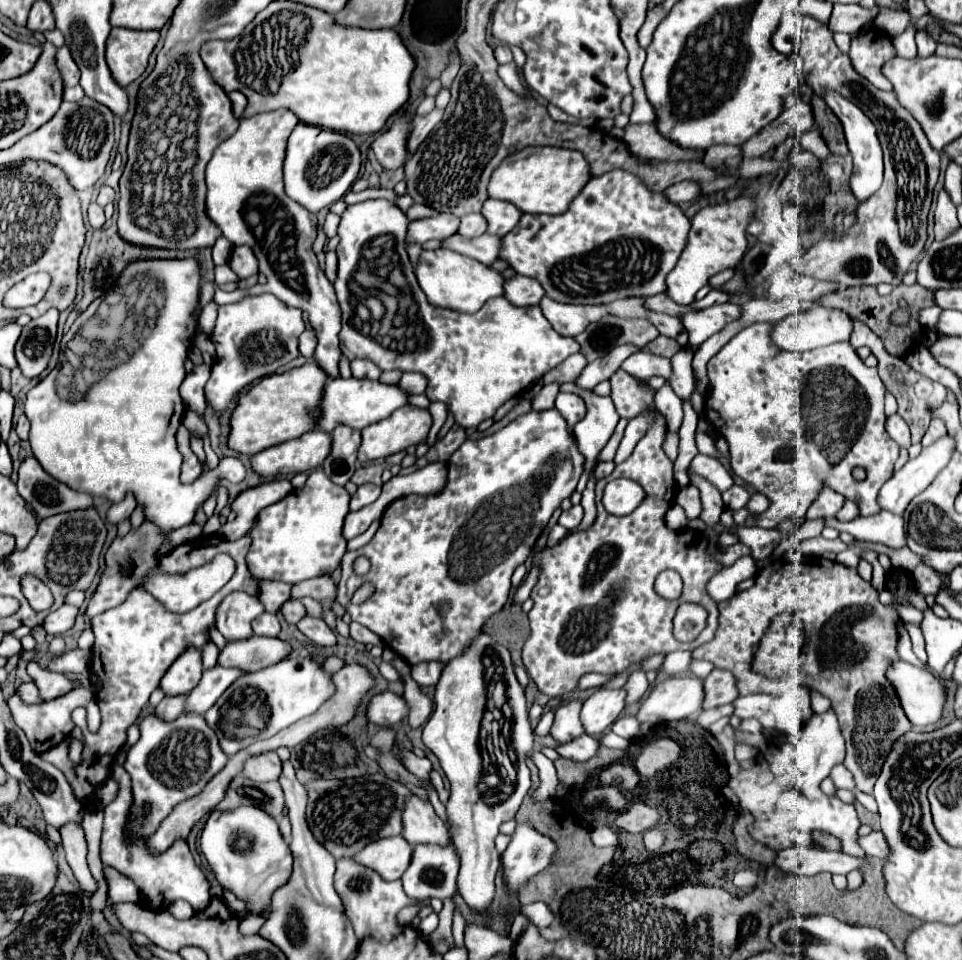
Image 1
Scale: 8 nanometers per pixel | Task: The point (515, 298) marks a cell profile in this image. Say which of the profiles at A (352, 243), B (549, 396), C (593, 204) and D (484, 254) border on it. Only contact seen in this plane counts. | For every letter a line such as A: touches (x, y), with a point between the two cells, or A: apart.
A: touches (517, 305)
B: apart
C: touches (533, 280)
D: apart

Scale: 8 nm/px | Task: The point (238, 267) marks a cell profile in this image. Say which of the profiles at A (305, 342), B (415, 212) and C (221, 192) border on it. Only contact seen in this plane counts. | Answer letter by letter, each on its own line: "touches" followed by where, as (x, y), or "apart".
A: apart
B: apart
C: touches (252, 253)

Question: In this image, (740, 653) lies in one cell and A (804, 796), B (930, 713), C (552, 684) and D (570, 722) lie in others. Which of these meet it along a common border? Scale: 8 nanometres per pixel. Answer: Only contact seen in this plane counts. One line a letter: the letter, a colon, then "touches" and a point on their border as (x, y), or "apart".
A: touches (841, 733)
B: touches (896, 694)
C: touches (714, 632)
D: apart

